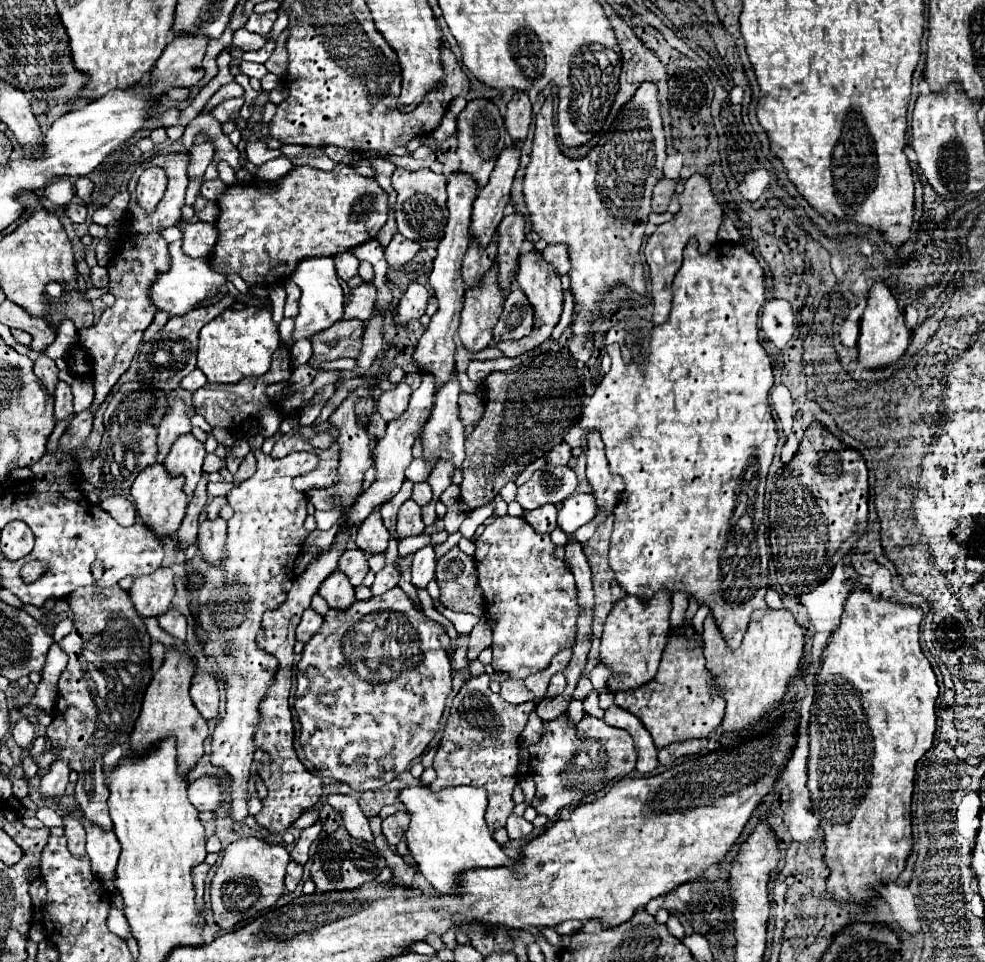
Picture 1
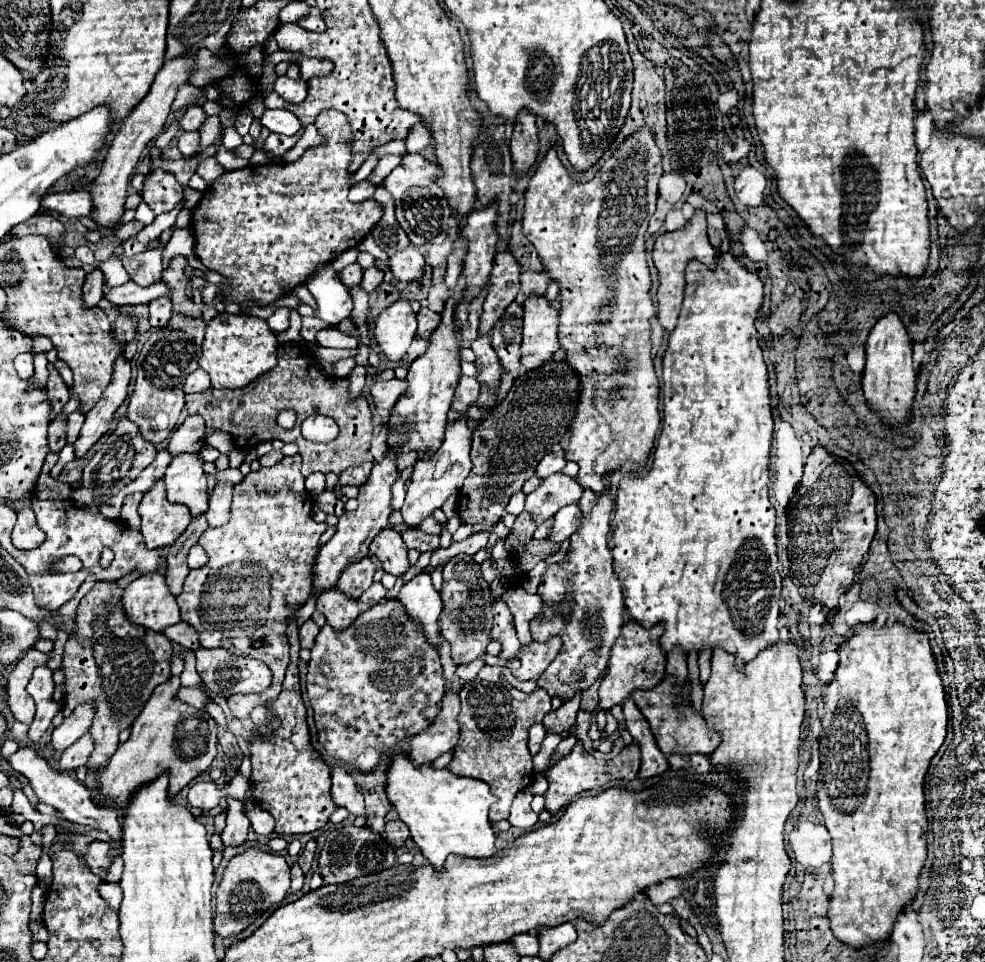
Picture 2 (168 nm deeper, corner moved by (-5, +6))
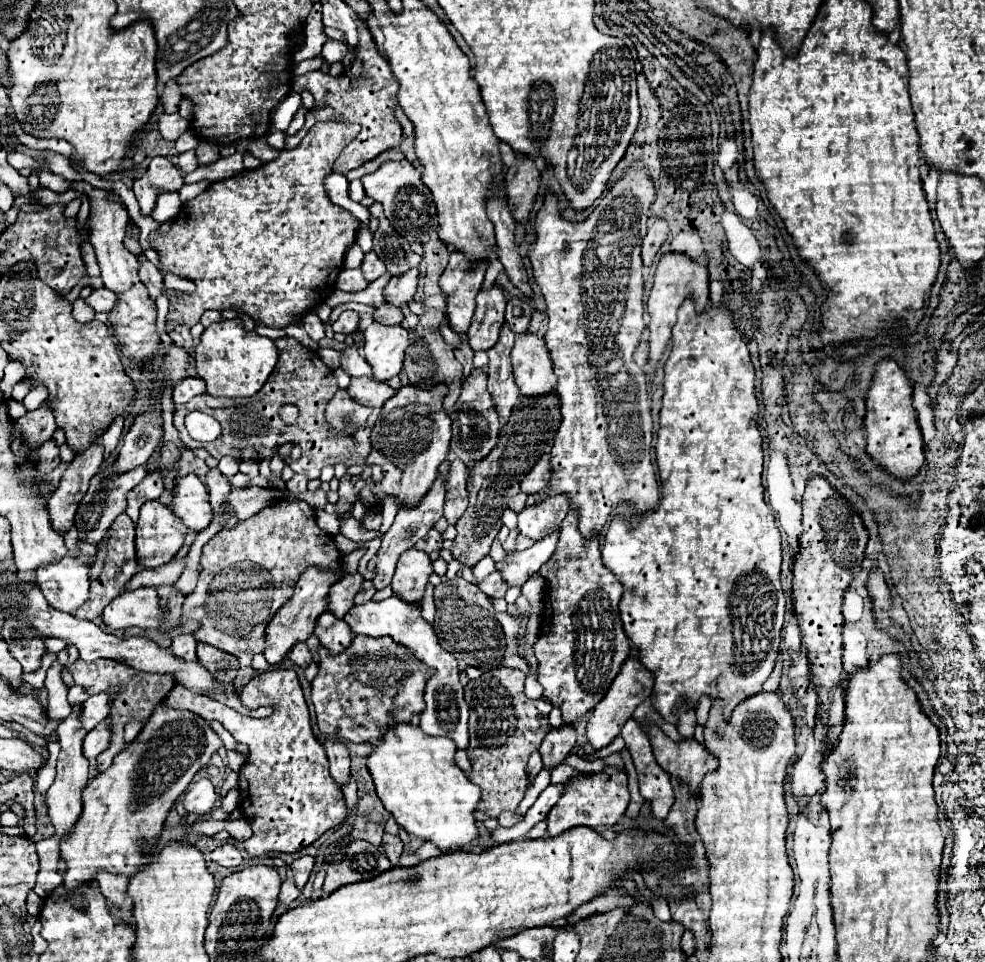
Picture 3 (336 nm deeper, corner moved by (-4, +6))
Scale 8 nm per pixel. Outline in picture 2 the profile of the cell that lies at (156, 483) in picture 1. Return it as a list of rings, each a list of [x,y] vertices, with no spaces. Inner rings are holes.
[[[158,479],[152,489],[144,493],[138,513],[142,517],[140,531],[148,549],[172,545],[192,519],[186,507],[168,501],[164,491],[164,479]]]

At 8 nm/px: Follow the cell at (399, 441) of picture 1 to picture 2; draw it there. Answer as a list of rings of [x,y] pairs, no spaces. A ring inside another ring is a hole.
[[[388,451],[384,455],[384,459],[374,463],[368,481],[364,485],[360,485],[360,491],[358,491],[358,497],[356,497],[358,499],[358,509],[356,511],[346,511],[338,519],[334,537],[326,545],[322,545],[320,551],[318,551],[318,557],[314,561],[314,573],[316,573],[314,585],[316,585],[318,593],[336,585],[336,581],[340,577],[340,571],[344,569],[346,563],[352,563],[352,561],[358,561],[358,559],[366,557],[370,541],[378,535],[380,529],[388,527],[388,517],[392,513],[392,485],[396,483],[398,477],[400,477],[400,471],[396,467],[394,453]]]

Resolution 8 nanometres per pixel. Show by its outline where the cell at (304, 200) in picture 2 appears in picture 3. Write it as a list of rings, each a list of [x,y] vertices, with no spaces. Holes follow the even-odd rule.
[[[335,121],[315,123],[299,147],[283,149],[277,159],[259,169],[241,171],[235,177],[211,183],[201,195],[181,207],[167,233],[149,233],[149,245],[159,255],[159,271],[189,279],[197,287],[193,293],[163,291],[171,303],[165,325],[167,333],[177,325],[193,327],[207,309],[235,309],[265,327],[285,327],[321,305],[335,291],[335,279],[343,269],[345,251],[355,243],[359,221],[329,201],[323,179],[359,129],[359,125]]]

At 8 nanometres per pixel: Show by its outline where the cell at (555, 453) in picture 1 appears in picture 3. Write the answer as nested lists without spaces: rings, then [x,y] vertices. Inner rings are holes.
[[[543,457],[539,463],[535,463],[535,467],[525,475],[523,483],[521,483],[521,491],[527,495],[535,495],[539,493],[543,487],[547,487],[551,479],[551,469],[549,469],[549,457]]]

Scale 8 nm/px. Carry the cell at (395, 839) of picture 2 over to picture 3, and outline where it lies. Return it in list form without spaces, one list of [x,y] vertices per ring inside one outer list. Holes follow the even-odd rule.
[[[385,833],[385,835],[383,835],[383,847],[385,847],[385,855],[387,855],[387,859],[391,861],[391,865],[397,867],[397,865],[399,865],[399,857],[401,857],[401,853],[403,853],[403,843],[401,843],[401,839],[399,839],[397,835]]]

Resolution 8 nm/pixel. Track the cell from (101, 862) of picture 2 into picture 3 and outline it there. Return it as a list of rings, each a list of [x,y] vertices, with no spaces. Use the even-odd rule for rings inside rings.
[[[99,873],[99,889],[105,895],[111,915],[119,915],[119,923],[133,923],[131,919],[131,897],[127,895],[127,877],[113,873]]]

